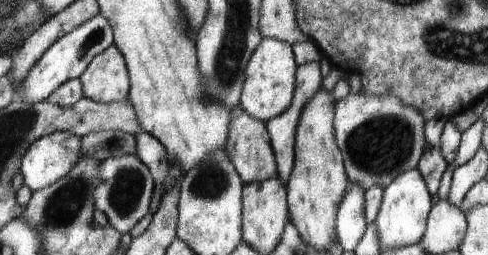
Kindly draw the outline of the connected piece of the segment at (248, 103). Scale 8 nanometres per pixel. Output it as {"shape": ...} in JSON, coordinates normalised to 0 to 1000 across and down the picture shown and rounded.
{"shape":[[[537,149],[502,263],[502,318],[498,318],[490,404],[494,427],[518,467],[537,478],[576,451],[600,396],[609,259],[590,169],[564,149]]]}

